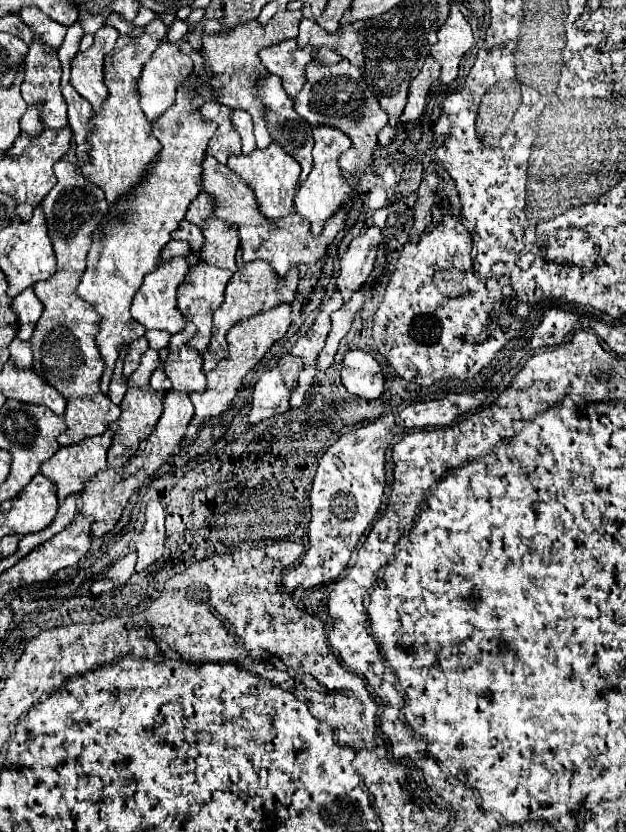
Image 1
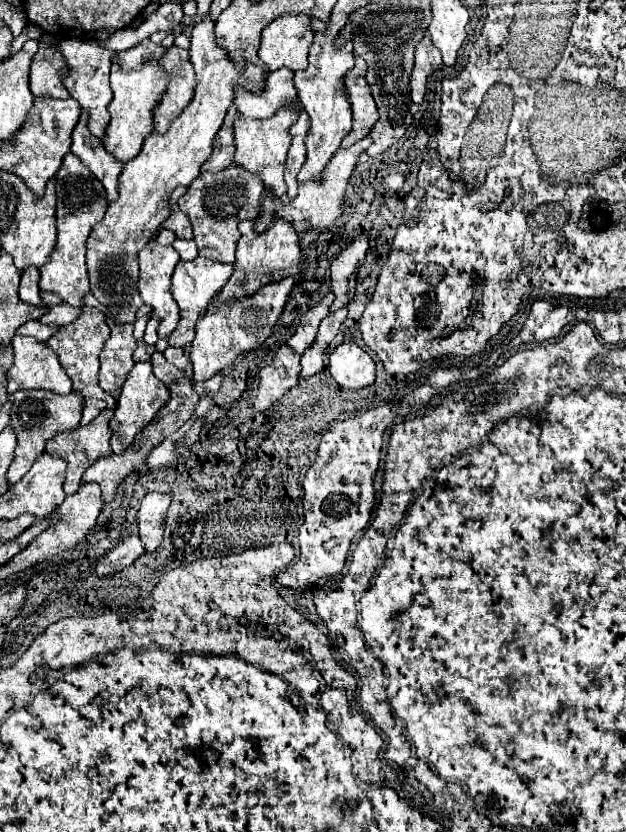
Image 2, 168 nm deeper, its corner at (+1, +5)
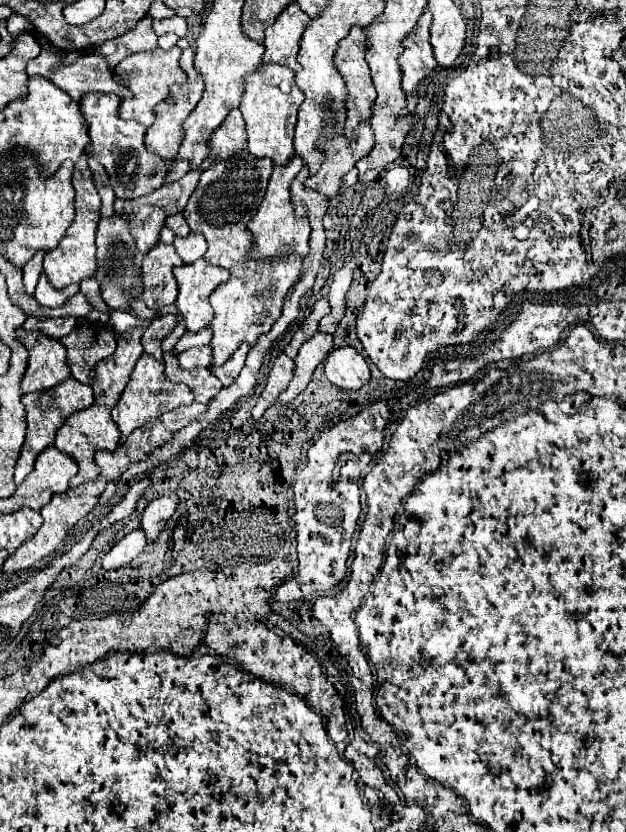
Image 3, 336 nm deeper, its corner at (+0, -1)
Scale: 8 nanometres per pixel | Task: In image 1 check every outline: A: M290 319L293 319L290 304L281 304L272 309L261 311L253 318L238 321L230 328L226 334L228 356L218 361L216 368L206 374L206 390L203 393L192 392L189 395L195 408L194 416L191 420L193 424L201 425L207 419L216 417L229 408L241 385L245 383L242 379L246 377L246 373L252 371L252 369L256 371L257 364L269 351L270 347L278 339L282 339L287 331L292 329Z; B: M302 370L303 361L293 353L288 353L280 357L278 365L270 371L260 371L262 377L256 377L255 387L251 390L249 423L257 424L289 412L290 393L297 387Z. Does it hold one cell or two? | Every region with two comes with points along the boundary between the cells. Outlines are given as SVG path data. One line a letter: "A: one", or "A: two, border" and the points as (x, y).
A: one
B: one

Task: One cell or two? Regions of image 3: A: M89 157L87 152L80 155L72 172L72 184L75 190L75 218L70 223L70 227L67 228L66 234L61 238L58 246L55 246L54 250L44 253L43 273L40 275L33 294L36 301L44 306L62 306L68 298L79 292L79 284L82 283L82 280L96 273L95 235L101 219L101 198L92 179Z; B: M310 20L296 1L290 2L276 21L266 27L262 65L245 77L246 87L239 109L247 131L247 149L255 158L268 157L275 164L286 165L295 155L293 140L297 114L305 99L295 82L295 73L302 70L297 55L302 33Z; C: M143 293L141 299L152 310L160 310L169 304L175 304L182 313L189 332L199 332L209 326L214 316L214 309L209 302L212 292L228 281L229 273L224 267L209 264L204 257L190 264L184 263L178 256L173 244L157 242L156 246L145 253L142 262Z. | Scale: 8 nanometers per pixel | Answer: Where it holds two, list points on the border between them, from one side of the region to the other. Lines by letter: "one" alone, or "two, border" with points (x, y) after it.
A: two, border (43, 273), (56, 287), (64, 287), (69, 283), (76, 283), (78, 285)
B: two, border (263, 63), (275, 62), (286, 66), (294, 73)
C: two, border (185, 263), (179, 264), (172, 270), (177, 286), (175, 303)

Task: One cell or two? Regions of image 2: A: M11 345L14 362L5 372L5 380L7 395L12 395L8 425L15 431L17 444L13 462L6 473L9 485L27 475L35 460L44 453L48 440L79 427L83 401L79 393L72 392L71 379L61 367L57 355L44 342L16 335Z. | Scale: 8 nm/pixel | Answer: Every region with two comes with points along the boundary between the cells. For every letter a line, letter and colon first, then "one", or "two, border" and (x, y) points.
A: two, border (71, 392), (63, 395), (48, 389), (18, 389), (11, 394)

